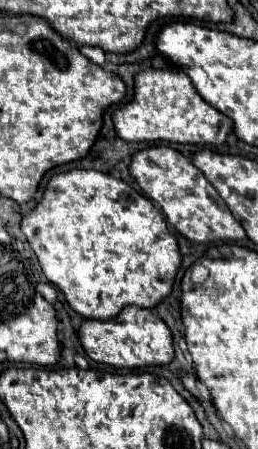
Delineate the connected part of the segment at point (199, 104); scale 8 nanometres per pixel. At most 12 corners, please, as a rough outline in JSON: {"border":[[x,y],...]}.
{"border":[[183,71],[135,75],[113,113],[129,143],[227,143],[231,119]]}

